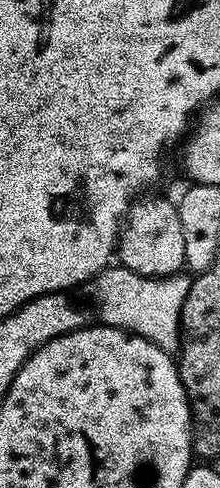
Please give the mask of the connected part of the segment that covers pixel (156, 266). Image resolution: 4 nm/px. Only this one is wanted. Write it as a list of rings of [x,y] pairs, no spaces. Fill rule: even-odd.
[[[147,194],[125,213],[117,241],[117,260],[122,267],[142,276],[173,276],[186,265],[184,231],[176,201]]]

